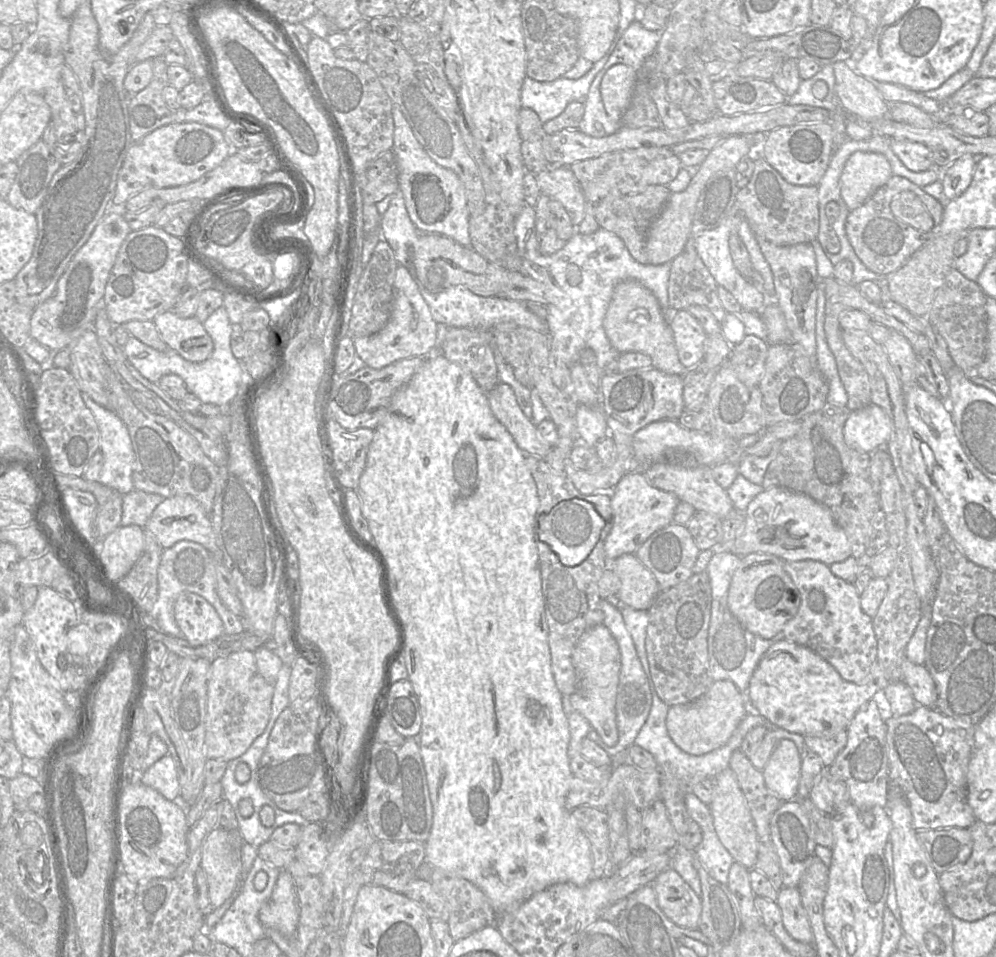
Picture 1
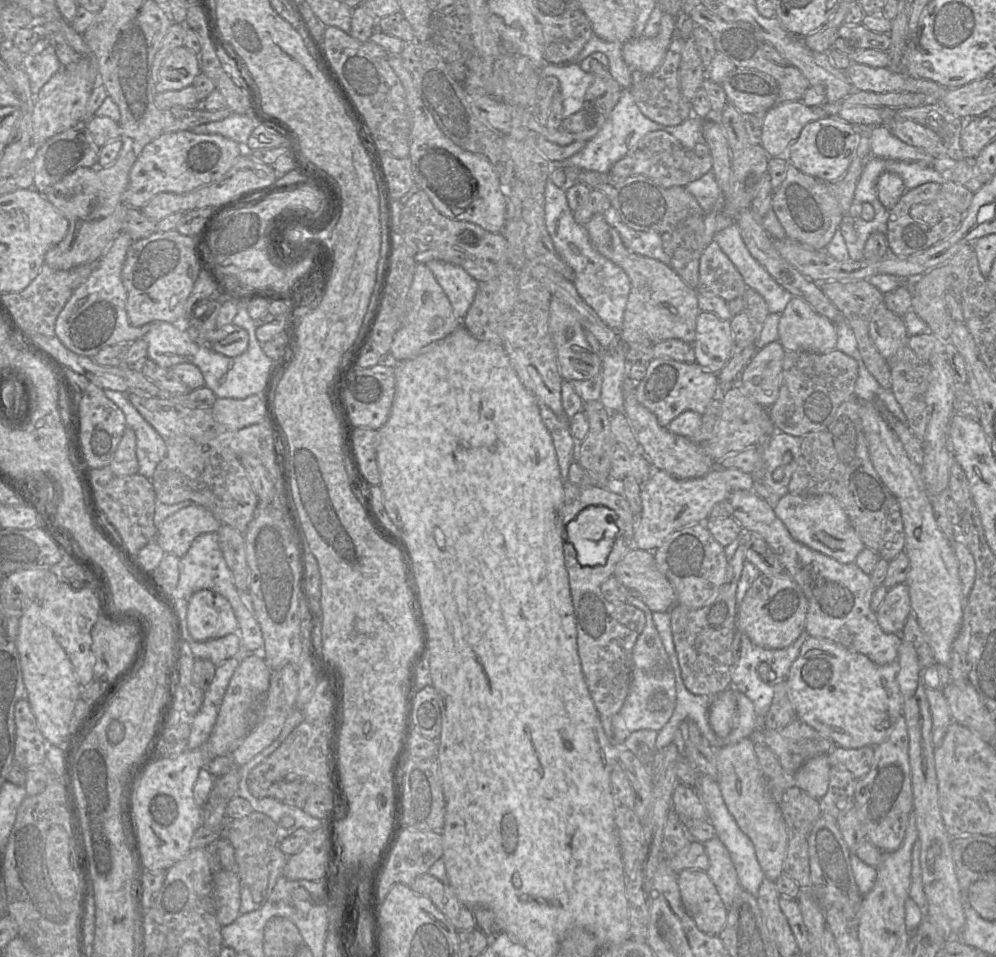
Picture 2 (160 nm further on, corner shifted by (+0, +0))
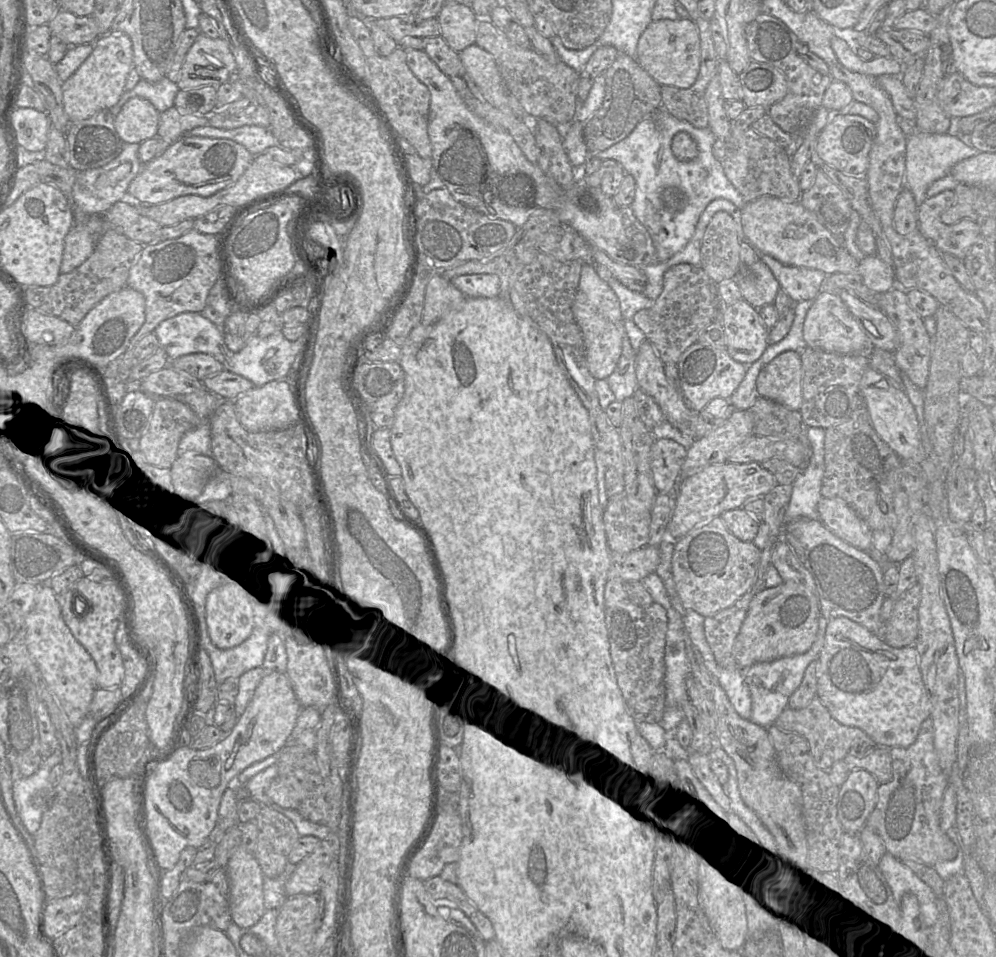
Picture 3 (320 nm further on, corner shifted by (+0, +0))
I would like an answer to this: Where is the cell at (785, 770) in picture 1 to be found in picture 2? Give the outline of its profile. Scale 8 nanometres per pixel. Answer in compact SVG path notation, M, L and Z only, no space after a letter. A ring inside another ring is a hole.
M826 755L814 757L795 772L795 783L808 795L819 800L828 790L831 767Z

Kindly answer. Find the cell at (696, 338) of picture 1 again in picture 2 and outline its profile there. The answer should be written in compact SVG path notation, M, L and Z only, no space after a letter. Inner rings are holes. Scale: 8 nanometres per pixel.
M701 312L697 317L692 346L695 362L706 370L718 372L735 351L730 321L722 320L711 312Z

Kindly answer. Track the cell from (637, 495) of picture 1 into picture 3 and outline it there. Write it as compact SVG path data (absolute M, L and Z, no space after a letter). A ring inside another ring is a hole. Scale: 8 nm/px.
M723 463L708 466L691 476L683 477L673 494L675 507L666 533L672 539L681 539L691 530L727 511L741 508L750 499L762 498L778 485L772 473L760 463Z

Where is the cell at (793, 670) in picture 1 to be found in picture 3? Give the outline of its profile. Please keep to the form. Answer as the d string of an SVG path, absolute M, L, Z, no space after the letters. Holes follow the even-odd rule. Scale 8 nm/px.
M845 617L830 619L824 645L817 659L817 699L839 723L863 730L879 747L908 747L918 738L923 722L930 718L932 698L920 670L914 646L894 648L861 624Z

